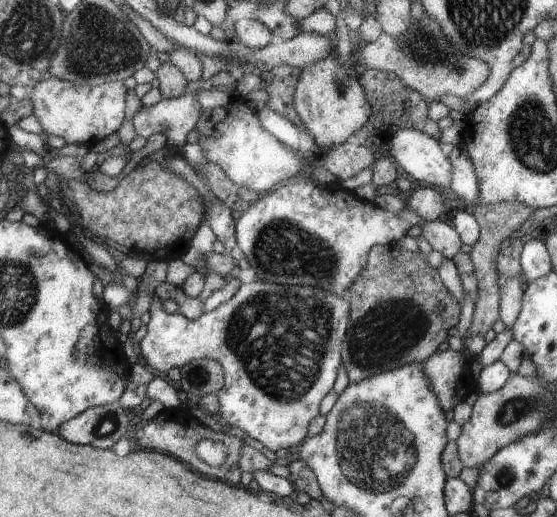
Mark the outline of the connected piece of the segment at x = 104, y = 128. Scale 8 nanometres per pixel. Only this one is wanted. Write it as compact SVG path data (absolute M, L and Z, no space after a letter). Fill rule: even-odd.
M47 76L28 94L33 103L33 116L41 124L44 134L62 137L67 144L82 143L91 148L97 141L112 135L123 125L125 113L123 80L96 85L76 85L57 77Z

